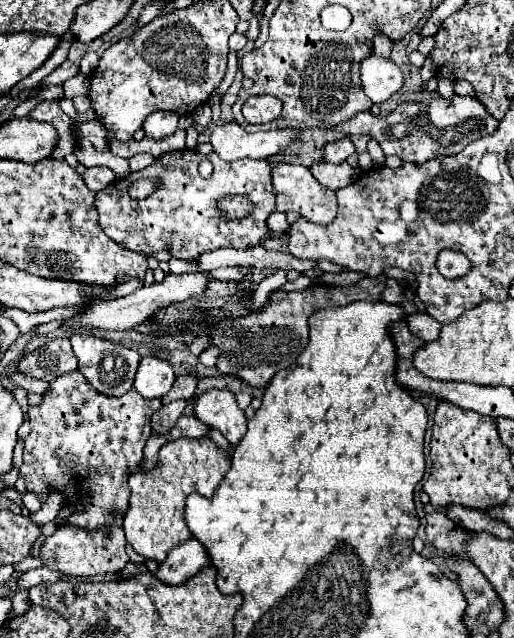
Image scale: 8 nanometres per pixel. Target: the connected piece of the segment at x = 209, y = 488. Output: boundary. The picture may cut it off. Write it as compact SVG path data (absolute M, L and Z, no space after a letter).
M179 438L171 440L159 450L159 460L151 472L133 472L129 476L129 488L131 488L131 502L129 510L123 520L123 530L127 536L127 542L133 546L137 554L143 558L153 558L157 562L163 562L173 546L179 546L191 538L191 532L185 524L185 498L191 492L199 492L206 498L211 498L215 490L221 484L223 476L229 470L229 454L219 450L209 438Z

